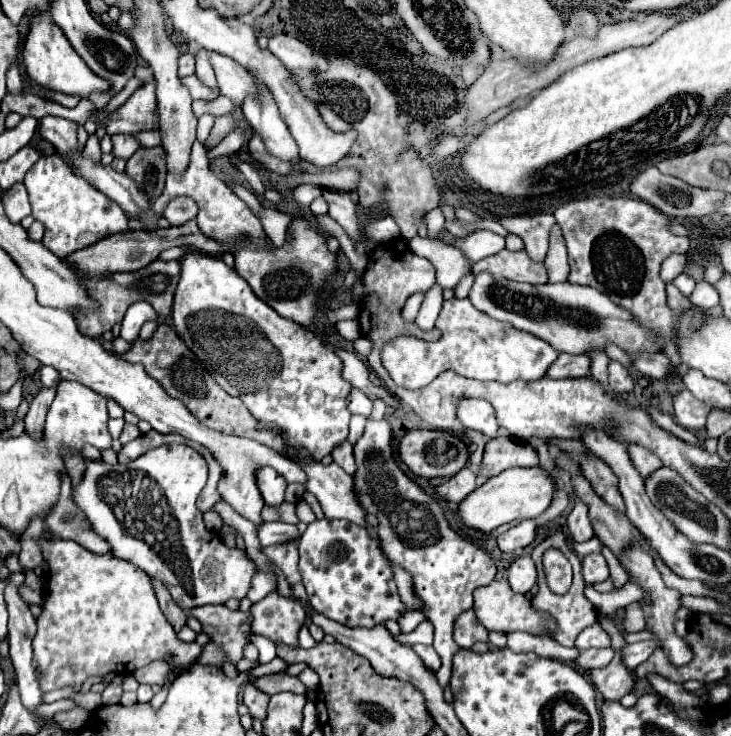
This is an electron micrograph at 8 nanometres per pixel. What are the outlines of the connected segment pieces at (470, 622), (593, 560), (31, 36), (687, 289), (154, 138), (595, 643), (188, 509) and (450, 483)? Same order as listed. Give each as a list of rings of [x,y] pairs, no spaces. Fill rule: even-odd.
[[[473,610],[463,612],[455,622],[455,642],[461,648],[471,648],[477,642],[487,642],[487,630],[483,628],[483,624],[479,624]]]
[[[587,554],[583,558],[583,578],[587,584],[597,584],[609,578],[609,568],[603,554]]]
[[[37,14],[31,18],[29,32],[27,32],[21,54],[23,54],[23,64],[25,64],[31,80],[35,80],[37,84],[41,84],[49,90],[57,90],[63,94],[77,94],[81,98],[87,98],[89,92],[93,92],[93,90],[101,90],[101,92],[109,90],[107,82],[103,78],[95,76],[87,68],[87,64],[83,64],[83,58],[77,56],[75,48],[71,48],[69,40],[63,36],[63,30],[49,16]]]
[[[687,274],[677,276],[677,278],[673,280],[673,284],[683,292],[683,296],[691,296],[691,292],[693,292],[693,288],[695,288],[695,280],[691,280],[691,276],[687,276]]]
[[[149,130],[149,132],[139,132],[135,134],[135,138],[141,142],[141,146],[161,146],[163,138],[159,130]]]
[[[599,624],[587,626],[575,640],[575,648],[585,650],[585,648],[607,648],[611,646],[609,636],[605,634],[605,630]]]
[[[167,444],[145,452],[129,464],[107,464],[103,460],[91,458],[85,458],[83,462],[85,472],[81,482],[73,488],[73,500],[87,516],[87,522],[91,522],[91,530],[107,540],[115,558],[127,560],[139,566],[151,578],[163,582],[163,586],[183,610],[207,604],[225,604],[231,598],[241,600],[241,596],[247,596],[251,580],[257,572],[255,564],[241,548],[227,548],[221,536],[201,526],[201,512],[197,510],[195,502],[207,484],[207,462],[197,450],[187,444]]]
[[[463,468],[457,476],[449,478],[443,486],[439,486],[439,494],[443,498],[447,498],[449,502],[461,502],[469,496],[469,492],[473,492],[477,488],[477,476],[475,472],[471,472],[469,468]]]

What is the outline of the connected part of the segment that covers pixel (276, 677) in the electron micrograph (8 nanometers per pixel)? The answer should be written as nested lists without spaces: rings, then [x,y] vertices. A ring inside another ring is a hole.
[[[277,672],[277,674],[269,674],[269,676],[261,676],[257,678],[255,682],[255,688],[259,688],[261,692],[273,696],[277,692],[295,692],[295,694],[305,694],[305,684],[297,678],[297,676],[291,676],[287,672]]]

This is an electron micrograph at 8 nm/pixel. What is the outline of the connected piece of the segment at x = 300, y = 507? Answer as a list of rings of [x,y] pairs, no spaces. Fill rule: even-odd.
[[[299,502],[297,504],[297,516],[301,518],[301,522],[305,522],[305,524],[311,524],[311,522],[315,522],[317,518],[315,518],[315,514],[313,514],[313,510],[309,508],[309,504],[307,502]]]

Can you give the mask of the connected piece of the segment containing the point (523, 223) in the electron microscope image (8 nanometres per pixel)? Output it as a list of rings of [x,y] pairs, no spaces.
[[[535,214],[535,216],[507,216],[499,220],[501,226],[517,234],[525,242],[525,250],[533,260],[543,260],[547,254],[549,230],[555,222],[553,214]]]

